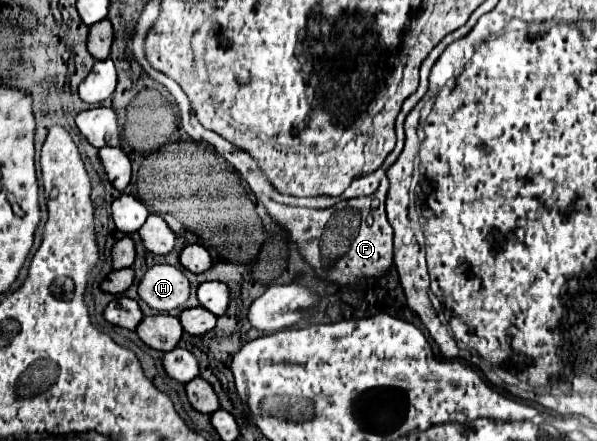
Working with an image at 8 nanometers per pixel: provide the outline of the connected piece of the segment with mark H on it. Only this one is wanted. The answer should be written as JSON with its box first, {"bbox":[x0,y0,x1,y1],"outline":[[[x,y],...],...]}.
{"bbox":[137,264,189,312],"outline":[[[157,264],[141,278],[137,294],[149,308],[171,312],[189,298],[189,280],[179,268],[171,264]]]}

